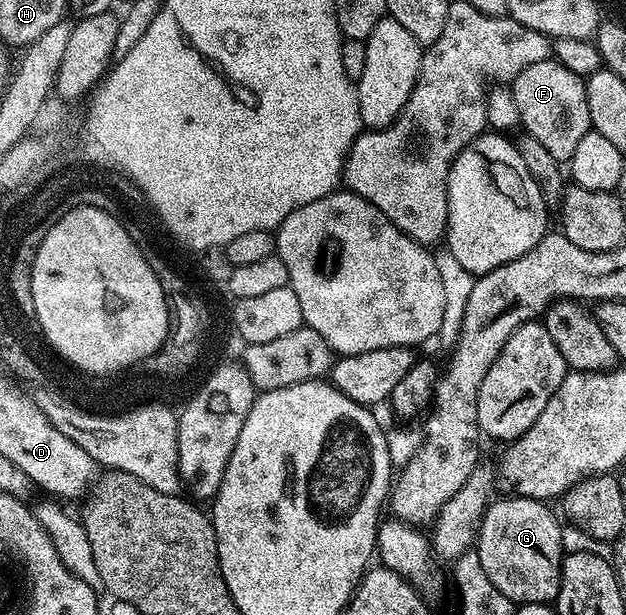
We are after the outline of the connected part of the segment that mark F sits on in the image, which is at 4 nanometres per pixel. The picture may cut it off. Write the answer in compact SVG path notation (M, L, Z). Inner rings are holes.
M547 59L532 63L532 67L524 67L512 82L512 92L516 107L520 107L521 128L526 128L523 130L529 136L540 139L552 159L559 163L569 162L572 151L576 151L576 143L591 132L583 78L568 71L558 61Z

